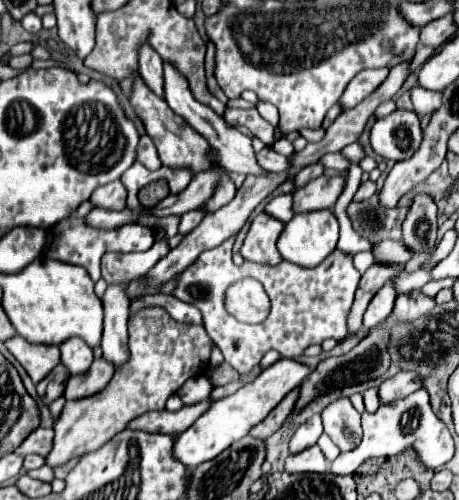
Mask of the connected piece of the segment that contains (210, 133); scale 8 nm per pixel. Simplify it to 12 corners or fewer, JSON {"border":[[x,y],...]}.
{"border":[[164,61],[164,99],[218,151],[218,165],[270,175],[252,139],[196,101],[186,77]]}

